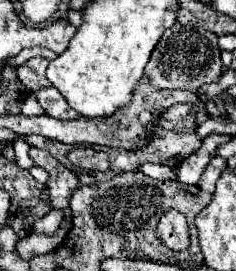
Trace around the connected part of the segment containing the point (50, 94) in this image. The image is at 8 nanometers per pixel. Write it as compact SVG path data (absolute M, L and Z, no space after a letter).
M54 87L38 89L38 91L34 91L34 97L38 99L38 103L46 111L46 115L50 115L54 119L78 119L80 117L78 111L70 109L70 105L66 105L66 101L62 101L62 95Z

